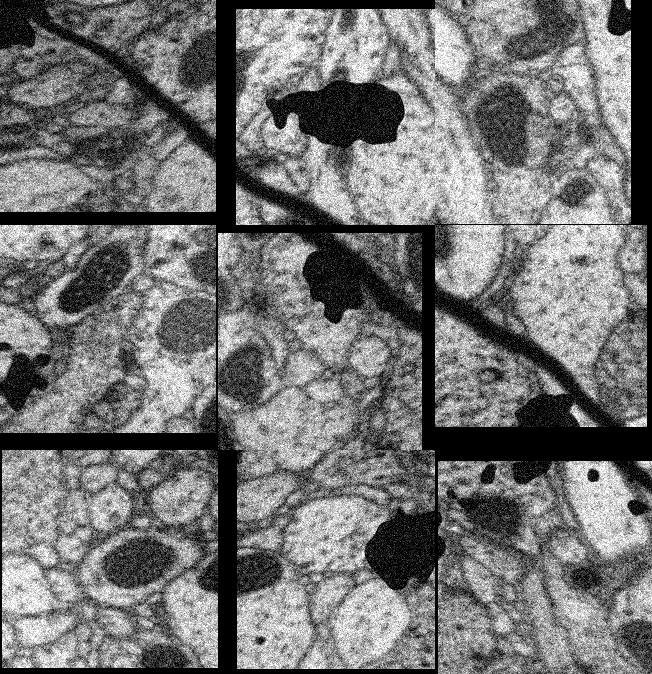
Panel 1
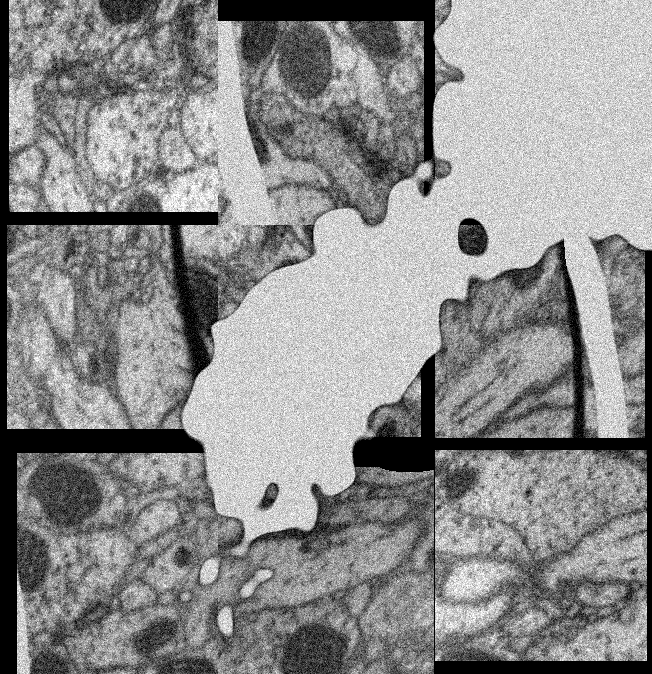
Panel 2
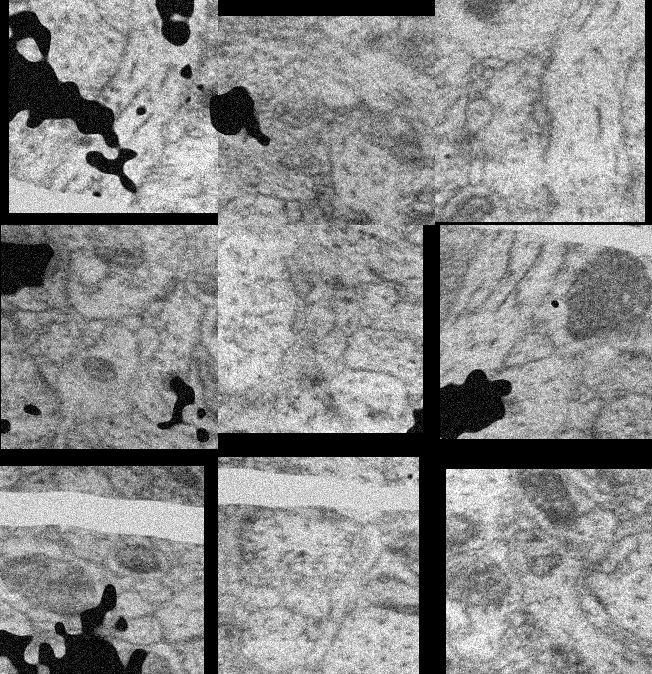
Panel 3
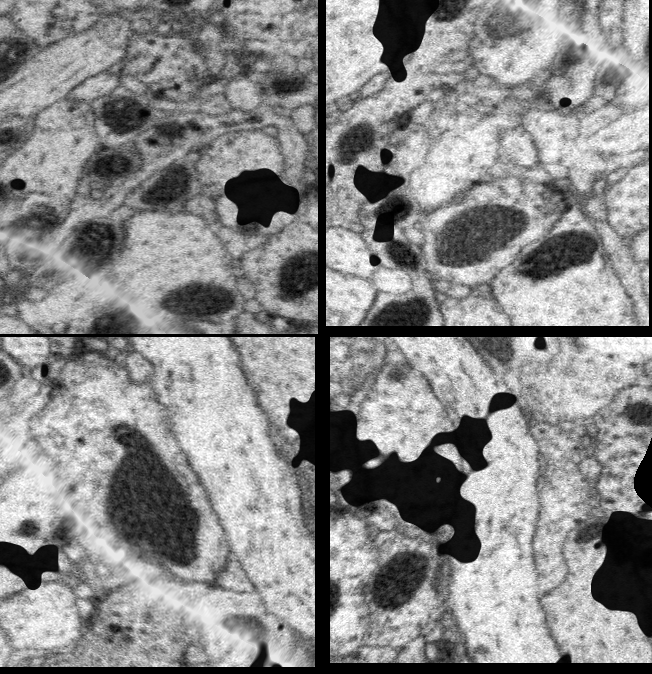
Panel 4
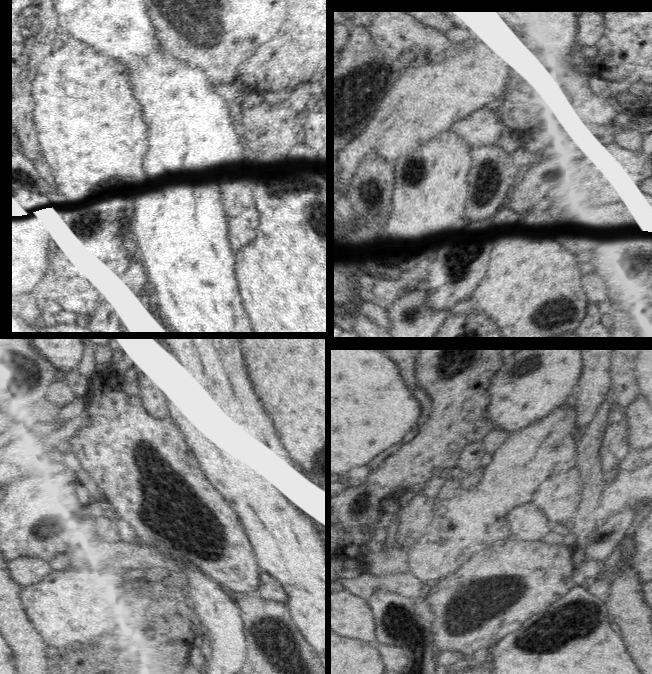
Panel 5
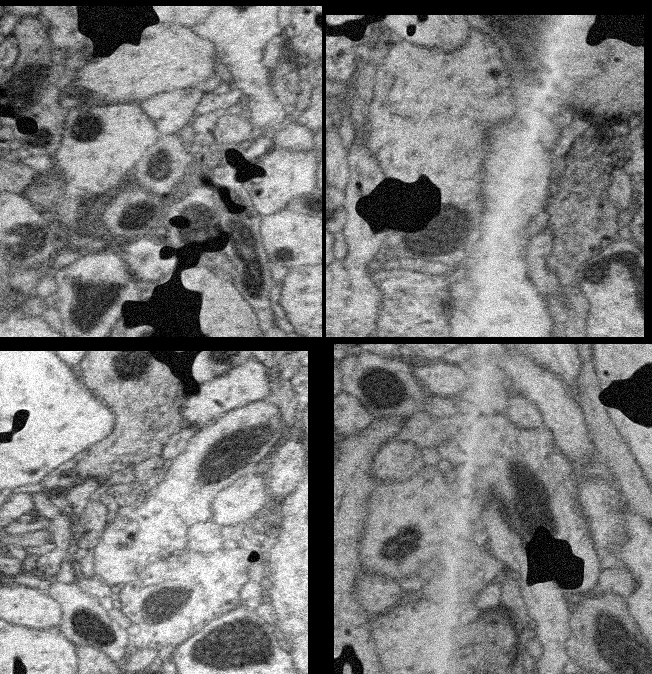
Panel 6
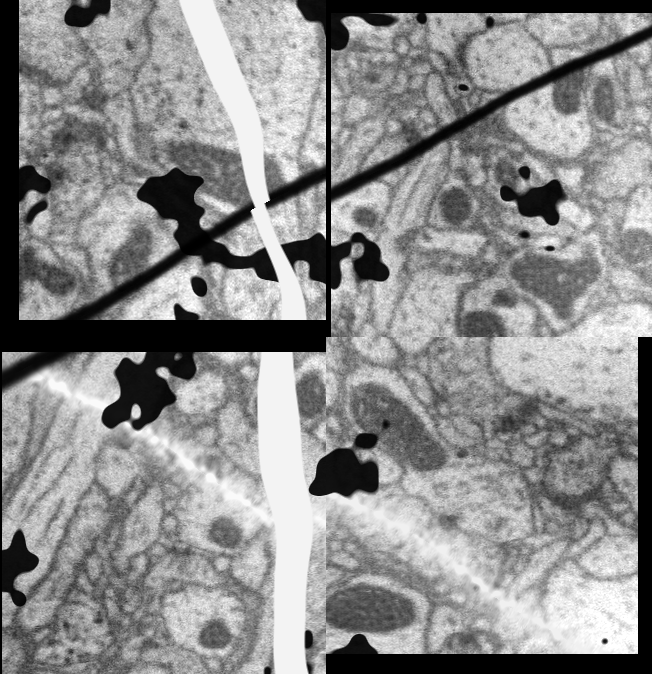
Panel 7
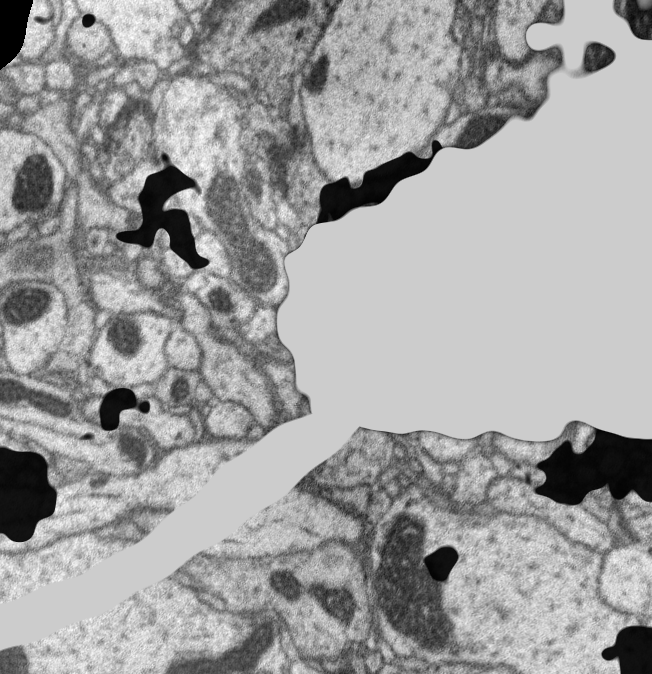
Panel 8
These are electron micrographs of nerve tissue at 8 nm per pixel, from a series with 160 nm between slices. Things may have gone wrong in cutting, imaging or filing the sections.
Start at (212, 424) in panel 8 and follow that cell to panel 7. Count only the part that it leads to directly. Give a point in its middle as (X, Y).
(204, 396)

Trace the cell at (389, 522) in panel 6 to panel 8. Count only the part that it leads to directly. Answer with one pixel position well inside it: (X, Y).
(127, 352)

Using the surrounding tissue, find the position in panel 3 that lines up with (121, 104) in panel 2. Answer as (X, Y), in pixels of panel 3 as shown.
(268, 552)

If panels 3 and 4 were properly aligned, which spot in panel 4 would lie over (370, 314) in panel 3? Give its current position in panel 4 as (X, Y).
(249, 112)

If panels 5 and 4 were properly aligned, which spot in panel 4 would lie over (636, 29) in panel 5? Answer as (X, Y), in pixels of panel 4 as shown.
(283, 5)

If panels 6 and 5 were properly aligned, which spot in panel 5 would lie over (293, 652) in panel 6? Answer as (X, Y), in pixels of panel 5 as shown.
(632, 642)

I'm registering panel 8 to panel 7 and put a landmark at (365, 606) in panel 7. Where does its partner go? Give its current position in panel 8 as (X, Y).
(52, 181)

